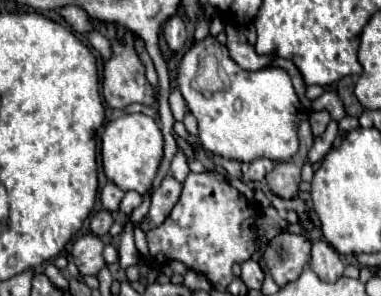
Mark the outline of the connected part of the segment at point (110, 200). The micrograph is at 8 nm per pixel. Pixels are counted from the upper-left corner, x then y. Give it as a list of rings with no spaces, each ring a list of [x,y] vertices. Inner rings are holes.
[[[109,181],[109,183],[103,187],[103,191],[101,191],[101,203],[103,203],[103,207],[105,207],[107,211],[117,211],[123,195],[125,195],[125,193],[123,193],[115,183]]]

